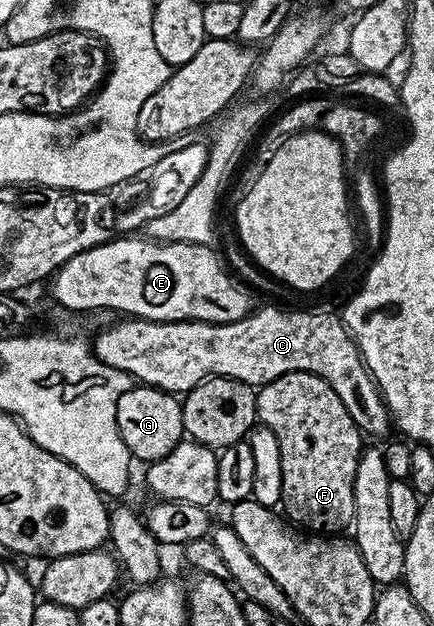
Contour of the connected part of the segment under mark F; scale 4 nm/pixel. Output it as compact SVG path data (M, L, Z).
M289 372L271 384L261 385L256 395L258 420L265 428L272 430L280 442L281 511L295 525L314 534L338 534L341 528L349 529L354 518L356 466L364 451L364 434L348 414L344 402L340 402L336 390L332 390L326 380L313 376L311 372Z

